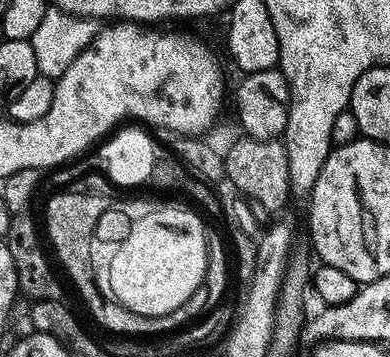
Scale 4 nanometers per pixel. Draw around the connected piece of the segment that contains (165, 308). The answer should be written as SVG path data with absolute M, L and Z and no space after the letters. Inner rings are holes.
M157 208L131 224L124 229L126 232L121 245L118 248L116 245L109 257L111 274L107 288L110 288L108 291L112 299L136 316L166 316L182 311L186 307L184 304L196 294L197 287L201 288L205 284L205 268L208 265L207 226L189 208Z

